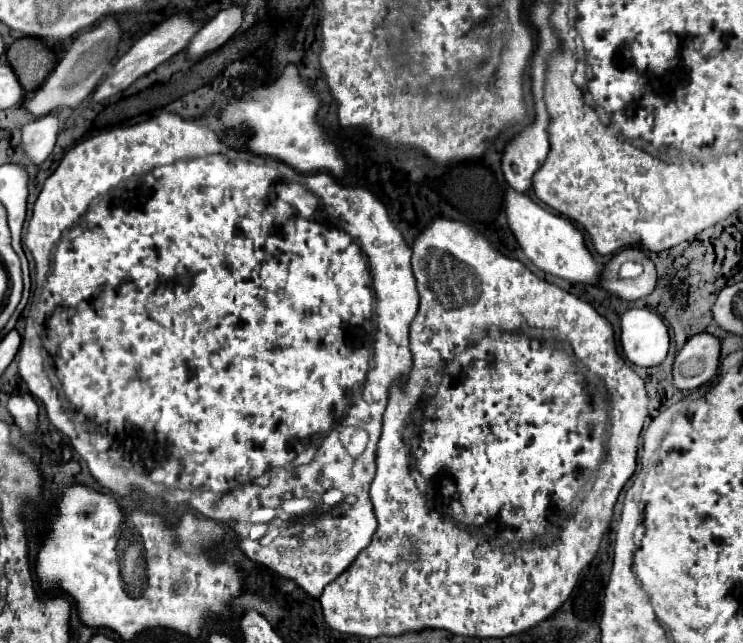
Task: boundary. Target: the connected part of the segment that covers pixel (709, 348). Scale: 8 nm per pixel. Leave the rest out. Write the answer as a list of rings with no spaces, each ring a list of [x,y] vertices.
[[[698,333],[686,341],[674,361],[674,385],[678,389],[696,389],[716,375],[720,365],[722,341],[712,333]]]

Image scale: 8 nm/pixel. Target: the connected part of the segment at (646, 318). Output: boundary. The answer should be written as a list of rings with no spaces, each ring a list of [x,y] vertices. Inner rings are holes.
[[[630,309],[622,315],[622,349],[638,367],[660,365],[670,347],[670,333],[658,313],[650,309]]]

